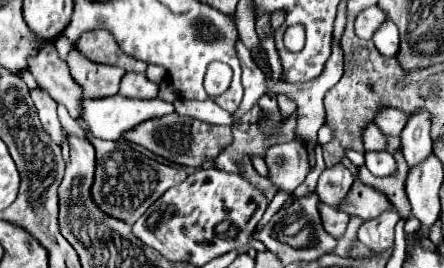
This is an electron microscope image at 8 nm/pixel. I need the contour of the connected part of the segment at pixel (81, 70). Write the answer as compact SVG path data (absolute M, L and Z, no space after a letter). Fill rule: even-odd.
M73 49L69 53L67 65L71 69L73 79L81 85L83 97L87 97L87 99L117 95L119 81L125 75L125 71L121 67L93 63L93 61L85 59L77 49Z

